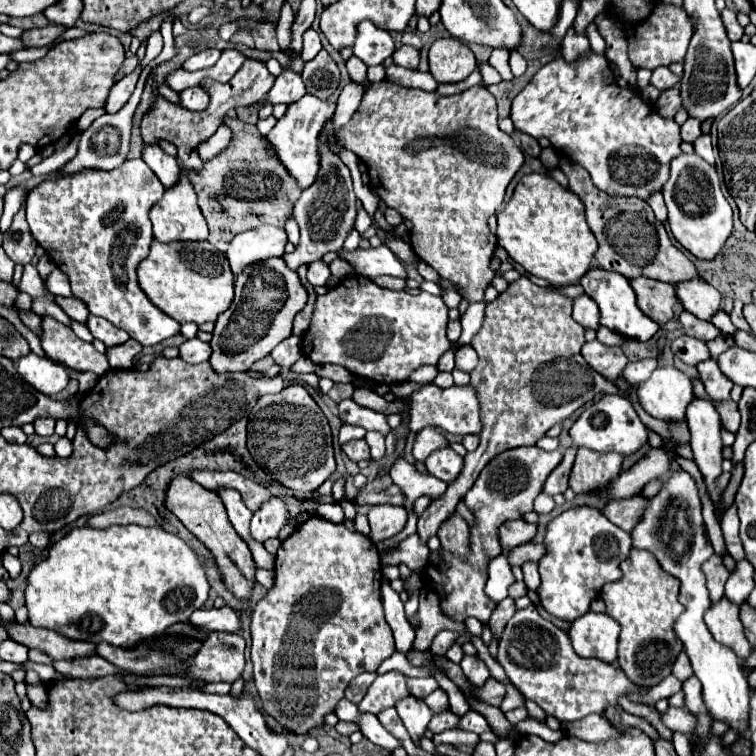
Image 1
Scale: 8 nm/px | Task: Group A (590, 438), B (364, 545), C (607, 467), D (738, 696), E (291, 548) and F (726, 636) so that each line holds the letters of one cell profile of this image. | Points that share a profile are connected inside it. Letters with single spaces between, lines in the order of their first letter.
A
B E
C
D
F

